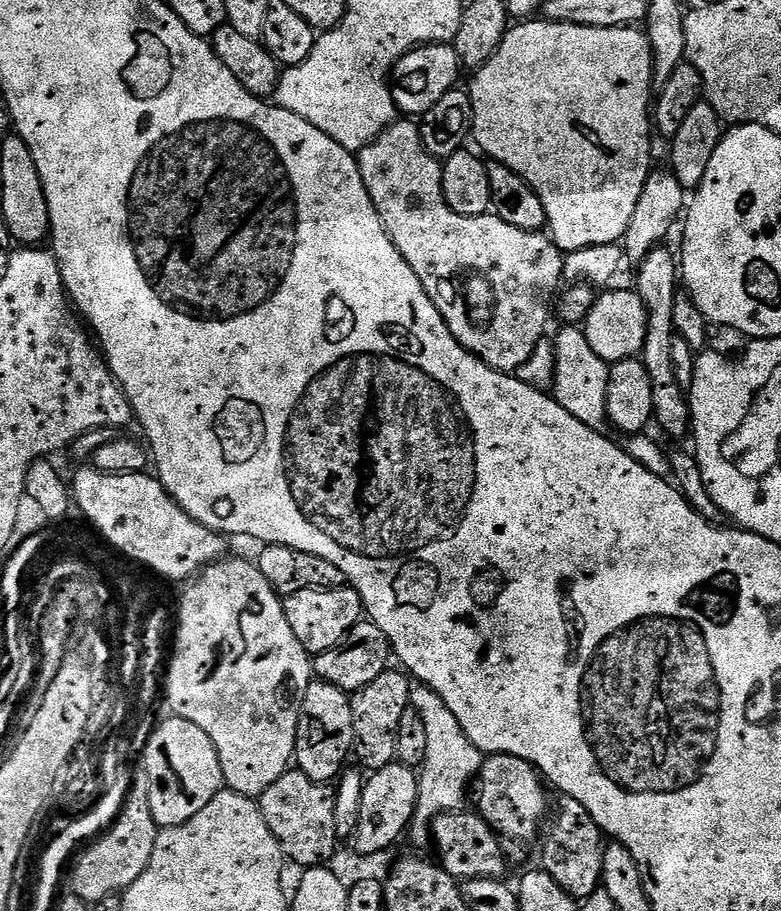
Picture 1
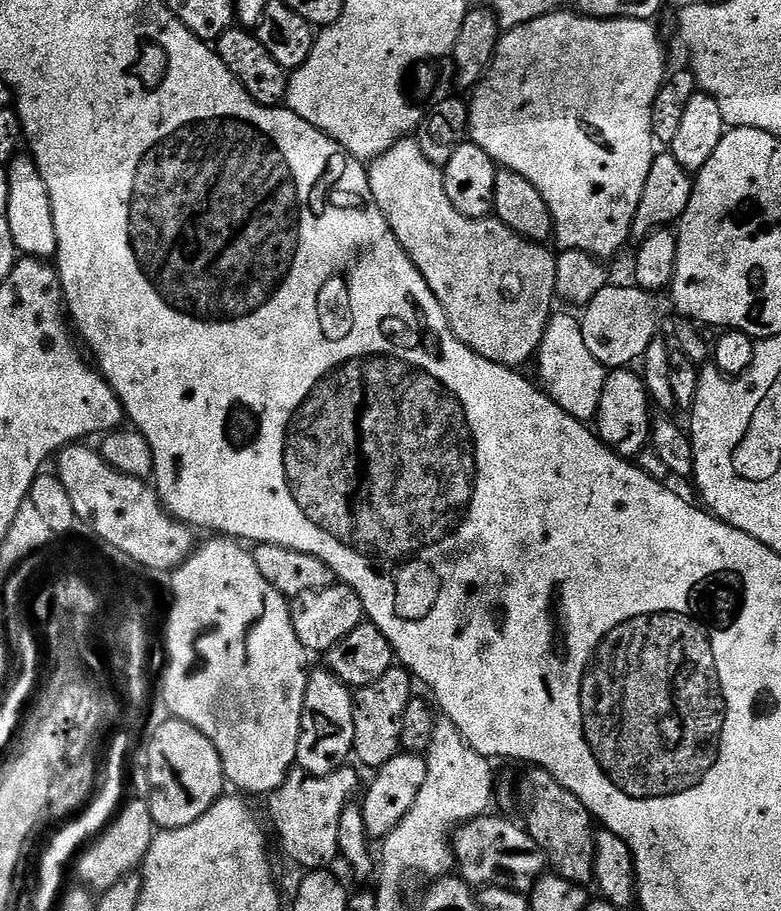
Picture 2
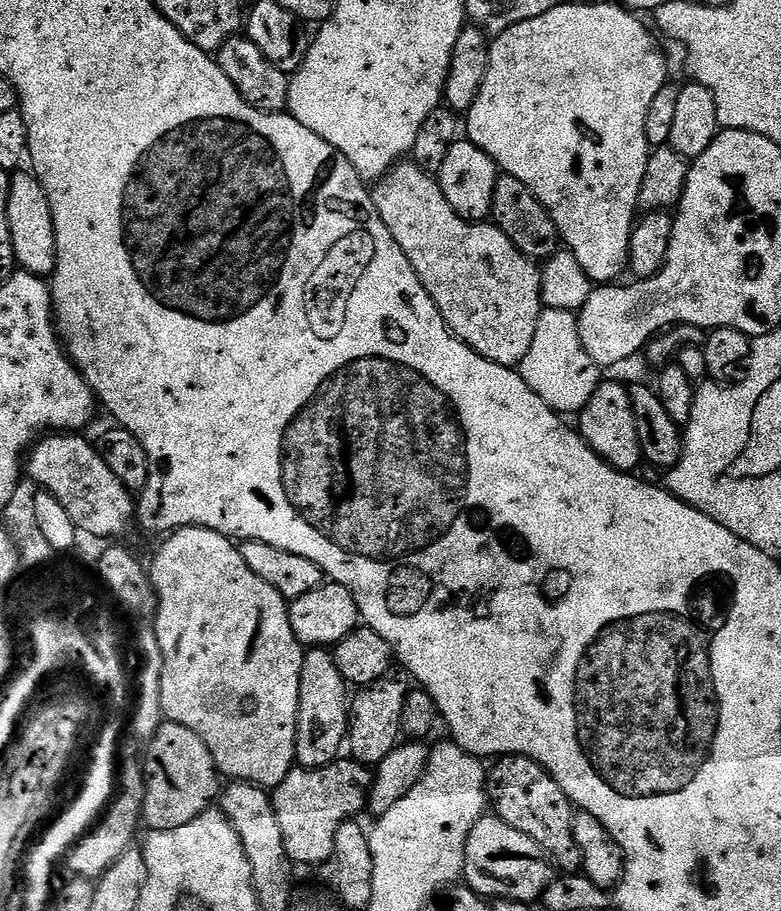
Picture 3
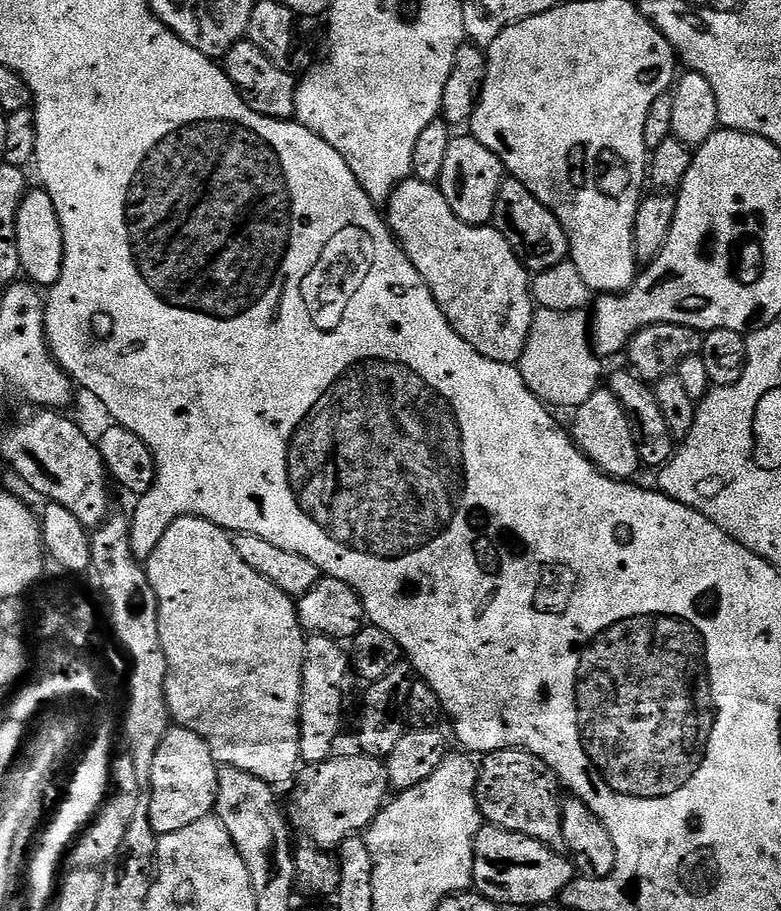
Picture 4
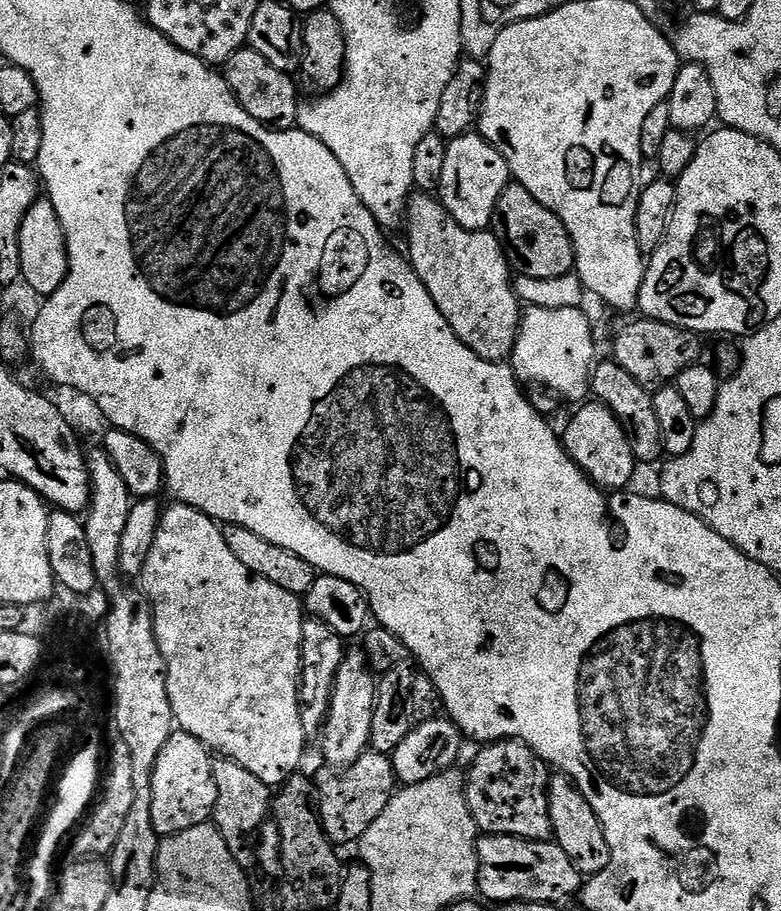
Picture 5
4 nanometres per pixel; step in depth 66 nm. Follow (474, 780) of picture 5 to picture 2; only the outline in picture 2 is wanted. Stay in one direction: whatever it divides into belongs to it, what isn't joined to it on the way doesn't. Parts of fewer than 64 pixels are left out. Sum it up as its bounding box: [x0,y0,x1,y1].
[520,766,596,885]

